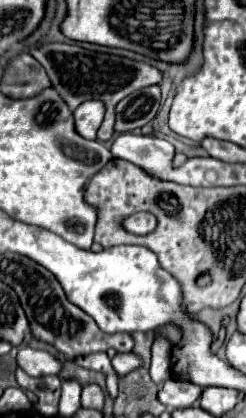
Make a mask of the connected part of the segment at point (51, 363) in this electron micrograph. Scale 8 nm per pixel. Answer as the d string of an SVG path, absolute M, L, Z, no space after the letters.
M22 346L17 354L16 361L28 375L36 378L58 375L58 372L60 372L60 362L52 354L48 354L46 350L34 350L30 346Z

